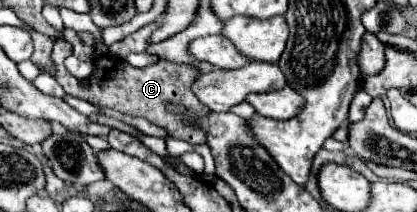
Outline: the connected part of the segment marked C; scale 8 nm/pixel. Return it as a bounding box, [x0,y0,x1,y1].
[52,41,210,143]

